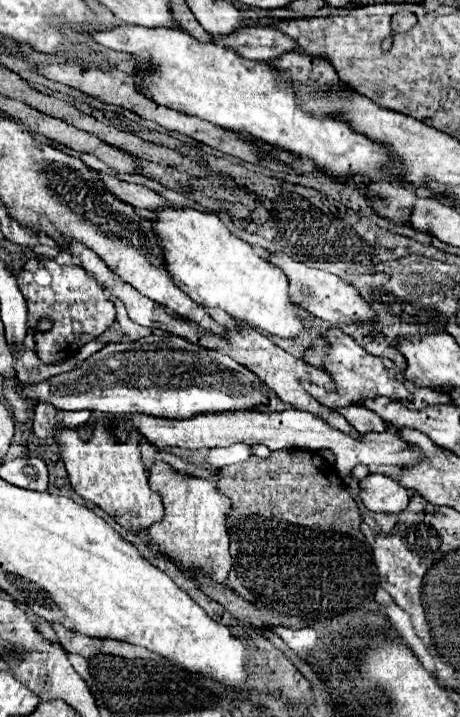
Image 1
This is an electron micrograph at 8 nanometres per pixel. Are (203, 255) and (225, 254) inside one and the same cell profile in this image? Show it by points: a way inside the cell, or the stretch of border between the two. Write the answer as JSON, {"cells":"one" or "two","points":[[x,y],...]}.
{"cells":"one","points":[[214,256]]}

